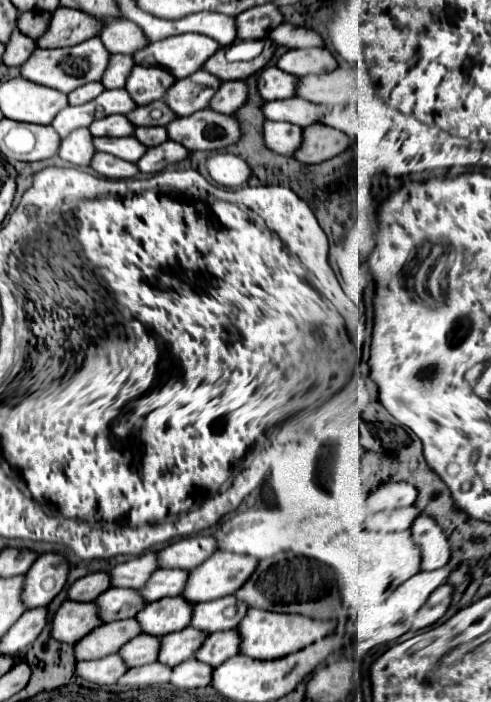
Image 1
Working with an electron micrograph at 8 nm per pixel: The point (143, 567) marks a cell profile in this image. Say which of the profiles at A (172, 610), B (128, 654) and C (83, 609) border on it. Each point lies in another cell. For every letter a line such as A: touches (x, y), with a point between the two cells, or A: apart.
A: apart
B: apart
C: apart

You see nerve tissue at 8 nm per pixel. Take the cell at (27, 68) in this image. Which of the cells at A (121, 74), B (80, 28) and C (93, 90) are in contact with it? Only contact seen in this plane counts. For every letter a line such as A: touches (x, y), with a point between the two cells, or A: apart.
A: touches (106, 67)
B: touches (68, 45)
C: touches (82, 85)

